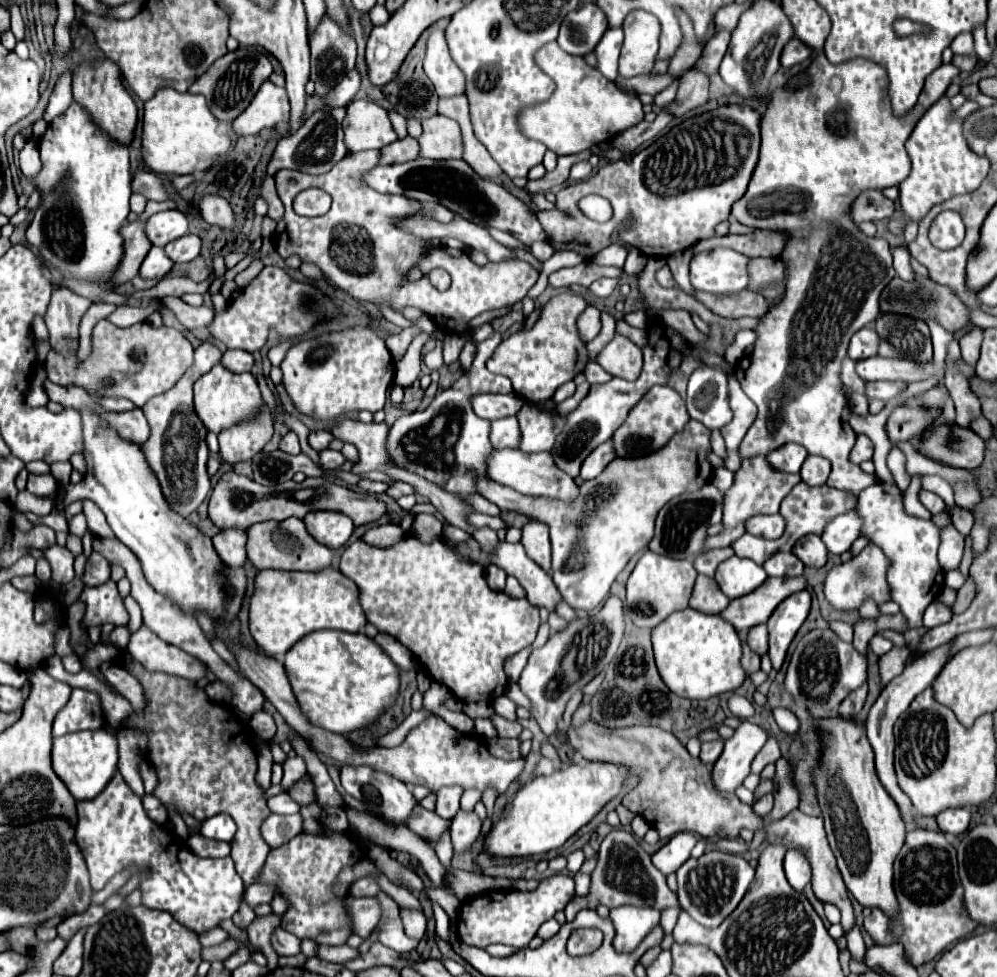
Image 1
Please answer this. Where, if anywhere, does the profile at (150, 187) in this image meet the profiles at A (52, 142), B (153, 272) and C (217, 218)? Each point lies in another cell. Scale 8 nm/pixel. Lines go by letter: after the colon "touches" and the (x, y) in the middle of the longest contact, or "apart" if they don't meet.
A: touches (131, 184)
B: apart
C: apart

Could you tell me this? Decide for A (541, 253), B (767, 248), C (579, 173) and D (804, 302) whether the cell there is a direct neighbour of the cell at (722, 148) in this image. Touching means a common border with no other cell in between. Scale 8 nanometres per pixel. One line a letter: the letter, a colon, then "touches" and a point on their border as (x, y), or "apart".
A: touches (550, 245)
B: touches (704, 238)
C: touches (582, 180)
D: touches (754, 167)

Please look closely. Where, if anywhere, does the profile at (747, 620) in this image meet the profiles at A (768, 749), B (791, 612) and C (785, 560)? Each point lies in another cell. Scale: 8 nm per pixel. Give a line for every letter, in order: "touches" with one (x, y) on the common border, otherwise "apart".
A: apart
B: touches (782, 601)
C: touches (784, 577)

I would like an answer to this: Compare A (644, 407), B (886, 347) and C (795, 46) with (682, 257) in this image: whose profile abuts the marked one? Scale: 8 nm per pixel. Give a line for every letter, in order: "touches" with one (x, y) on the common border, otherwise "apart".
A: apart
B: apart
C: apart

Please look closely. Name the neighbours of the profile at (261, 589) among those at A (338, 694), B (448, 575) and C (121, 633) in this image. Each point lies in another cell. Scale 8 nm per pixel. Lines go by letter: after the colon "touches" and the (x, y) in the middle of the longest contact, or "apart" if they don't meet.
A: touches (317, 630)
B: touches (356, 588)
C: apart

